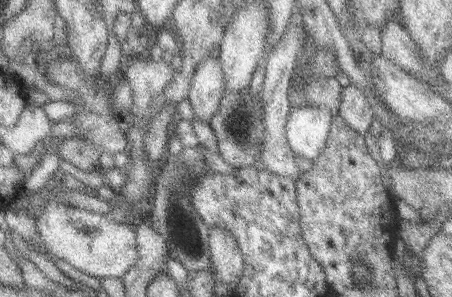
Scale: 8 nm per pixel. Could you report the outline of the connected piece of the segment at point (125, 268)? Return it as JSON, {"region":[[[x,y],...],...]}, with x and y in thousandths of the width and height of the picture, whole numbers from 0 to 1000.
{"region":[[[115,667],[77,737],[77,781],[97,852],[104,852],[100,865],[139,872],[204,936],[272,933],[303,886],[299,774],[290,754],[254,751],[232,721],[144,697]]]}

